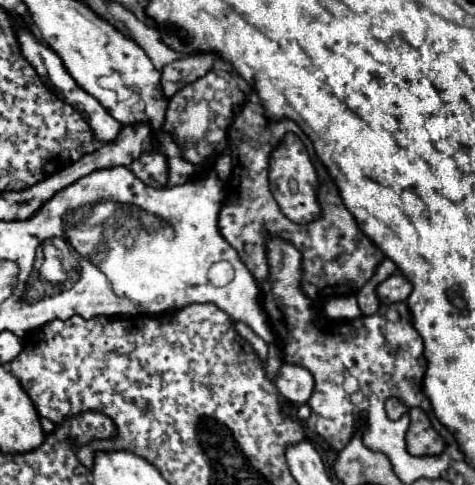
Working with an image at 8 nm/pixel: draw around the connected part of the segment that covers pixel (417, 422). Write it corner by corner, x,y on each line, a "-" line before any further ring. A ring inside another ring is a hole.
421,408
409,411
410,426
406,433
407,450
414,456
440,455
445,447
445,441
432,427
429,418

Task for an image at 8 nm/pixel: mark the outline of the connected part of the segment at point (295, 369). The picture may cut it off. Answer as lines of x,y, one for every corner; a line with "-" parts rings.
283,363
275,377
275,385
277,385
277,391
287,401
293,401
295,405
303,405
311,397
315,381
311,377
311,371
303,369
301,365

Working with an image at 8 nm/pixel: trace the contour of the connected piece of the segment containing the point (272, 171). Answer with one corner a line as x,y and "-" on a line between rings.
285,135
281,147
271,155
271,167
269,167
269,181
271,181
271,193
275,201
279,203
281,211
295,223
309,223
319,217
321,209
317,203
317,173
311,165
311,159
303,147
303,143
295,135

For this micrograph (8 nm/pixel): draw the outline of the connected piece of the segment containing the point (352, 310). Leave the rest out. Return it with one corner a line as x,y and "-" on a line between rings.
353,295
349,297
335,297
323,303
324,315
333,321
351,321
361,317
361,309

